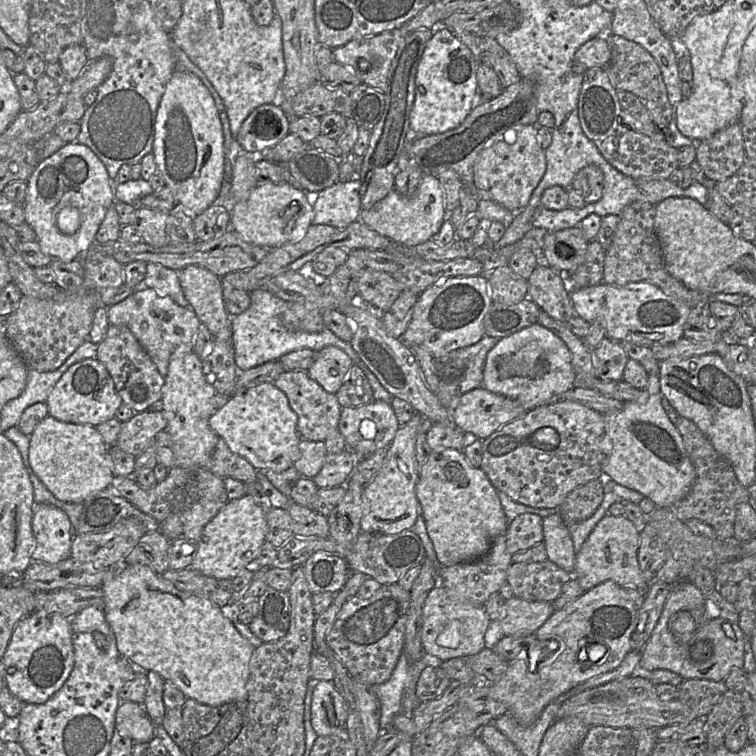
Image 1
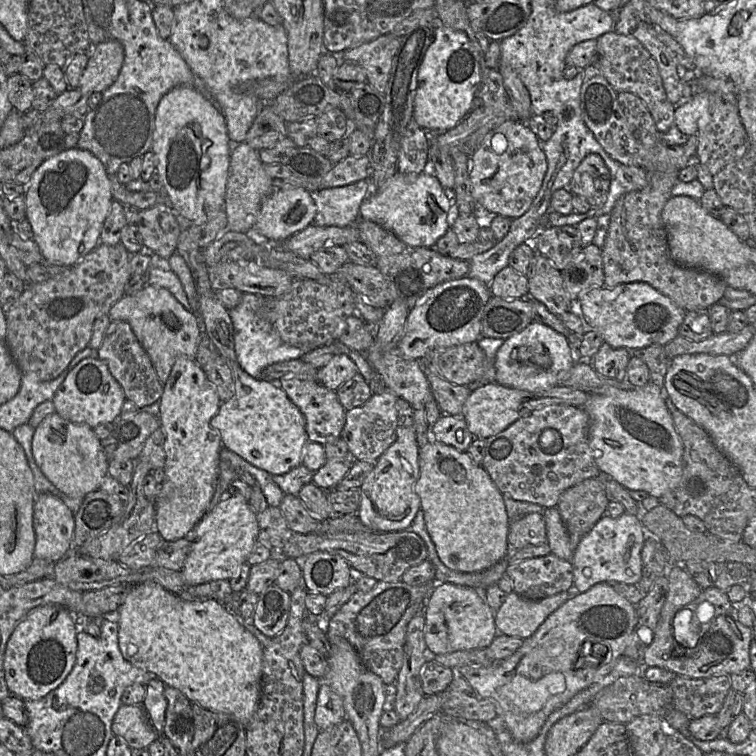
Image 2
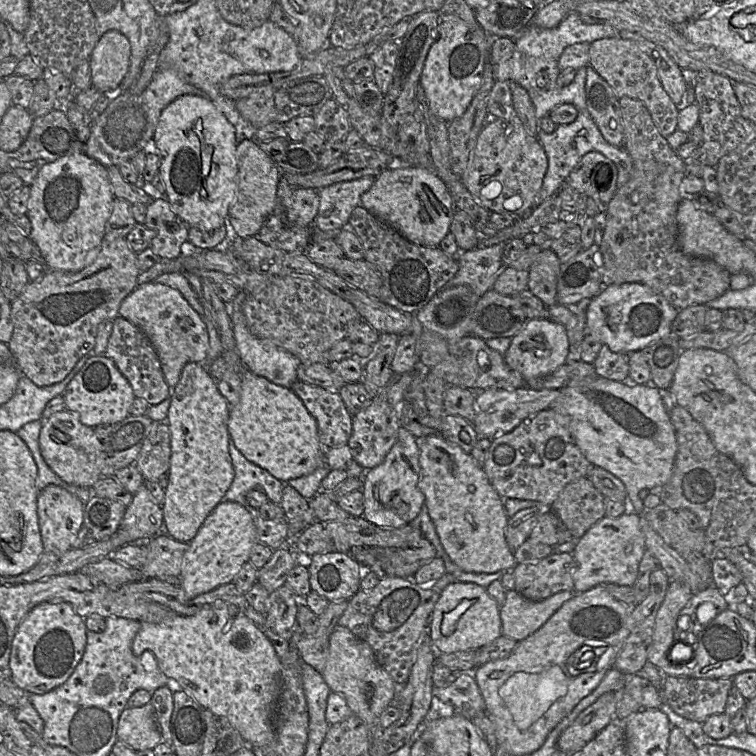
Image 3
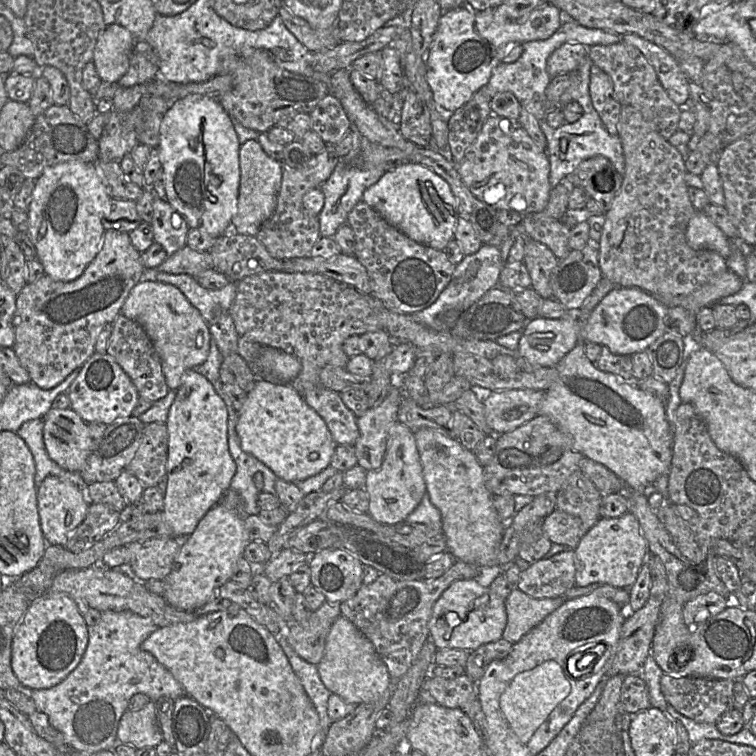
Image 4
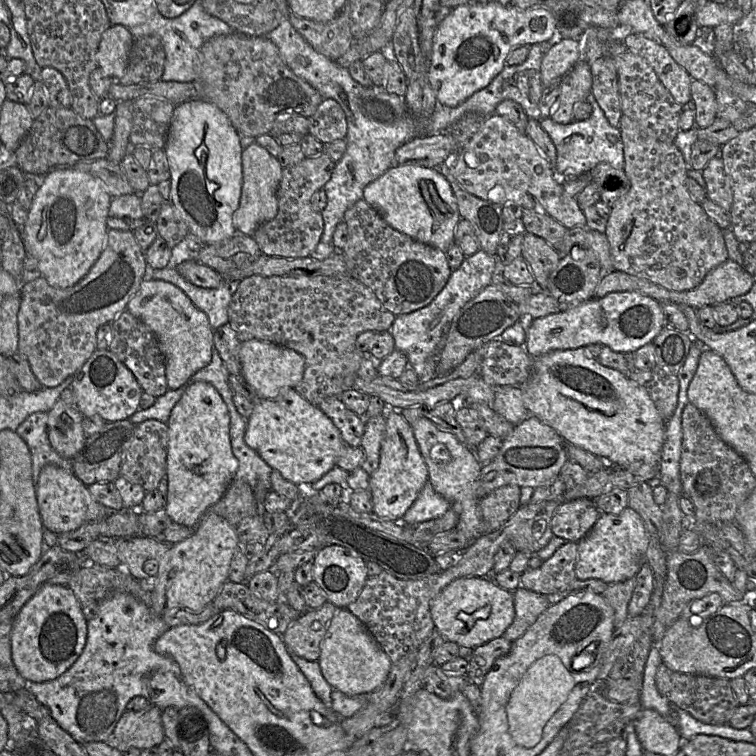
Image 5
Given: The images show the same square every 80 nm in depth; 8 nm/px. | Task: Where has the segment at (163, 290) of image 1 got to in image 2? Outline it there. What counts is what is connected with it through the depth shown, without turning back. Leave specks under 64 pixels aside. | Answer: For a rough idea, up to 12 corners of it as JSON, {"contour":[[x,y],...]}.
{"contour":[[152,255],[148,285],[168,290],[192,311],[179,278],[168,260]]}

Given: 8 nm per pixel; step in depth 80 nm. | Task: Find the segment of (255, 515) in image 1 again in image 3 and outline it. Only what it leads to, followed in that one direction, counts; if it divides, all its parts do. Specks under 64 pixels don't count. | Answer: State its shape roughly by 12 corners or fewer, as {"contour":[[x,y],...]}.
{"contour":[[221,501],[183,557],[193,599],[232,582],[257,541],[254,515]]}

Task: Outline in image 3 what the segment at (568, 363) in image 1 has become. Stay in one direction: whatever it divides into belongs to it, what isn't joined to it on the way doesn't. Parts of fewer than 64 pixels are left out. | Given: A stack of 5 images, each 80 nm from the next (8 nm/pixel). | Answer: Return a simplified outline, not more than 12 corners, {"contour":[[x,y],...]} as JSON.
{"contour":[[528,320],[503,356],[525,380],[568,360],[567,329]]}

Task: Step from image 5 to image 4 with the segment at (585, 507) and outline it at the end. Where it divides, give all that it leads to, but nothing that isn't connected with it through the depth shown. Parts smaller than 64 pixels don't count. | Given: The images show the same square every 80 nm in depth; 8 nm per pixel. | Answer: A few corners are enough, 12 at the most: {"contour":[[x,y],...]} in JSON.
{"contour":[[558,509],[543,519],[553,544],[574,549],[588,531]]}

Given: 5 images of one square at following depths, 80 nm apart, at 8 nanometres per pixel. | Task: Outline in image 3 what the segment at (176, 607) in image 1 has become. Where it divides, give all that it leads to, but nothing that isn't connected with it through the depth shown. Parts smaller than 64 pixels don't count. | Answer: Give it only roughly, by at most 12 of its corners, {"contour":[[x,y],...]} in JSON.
{"contour":[[237,606],[143,622],[132,652],[248,746],[273,741],[281,661]]}

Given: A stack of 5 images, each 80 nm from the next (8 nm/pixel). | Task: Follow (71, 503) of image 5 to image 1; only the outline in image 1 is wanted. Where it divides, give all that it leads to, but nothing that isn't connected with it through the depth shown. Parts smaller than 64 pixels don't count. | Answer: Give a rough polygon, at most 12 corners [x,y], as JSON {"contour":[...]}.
{"contour":[[35,505],[32,561],[70,557],[74,530],[64,511]]}

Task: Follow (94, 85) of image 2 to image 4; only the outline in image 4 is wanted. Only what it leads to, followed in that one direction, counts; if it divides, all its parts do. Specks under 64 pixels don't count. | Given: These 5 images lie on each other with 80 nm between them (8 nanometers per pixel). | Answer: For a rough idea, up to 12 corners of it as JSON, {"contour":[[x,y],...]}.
{"contour":[[111,24],[102,31],[92,61],[102,82],[124,76],[132,33]]}

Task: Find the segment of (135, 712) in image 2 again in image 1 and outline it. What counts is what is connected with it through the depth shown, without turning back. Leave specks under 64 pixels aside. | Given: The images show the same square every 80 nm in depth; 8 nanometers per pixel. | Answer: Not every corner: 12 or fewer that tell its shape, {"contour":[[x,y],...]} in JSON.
{"contour":[[121,702],[115,730],[134,743],[149,743],[156,726],[143,705]]}

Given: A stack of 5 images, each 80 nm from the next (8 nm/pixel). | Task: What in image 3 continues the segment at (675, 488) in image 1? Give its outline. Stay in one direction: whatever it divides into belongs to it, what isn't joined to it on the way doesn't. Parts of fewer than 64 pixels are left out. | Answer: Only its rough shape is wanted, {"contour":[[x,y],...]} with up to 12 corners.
{"contour":[[596,377],[560,390],[582,454],[663,487],[677,453],[660,389]]}

